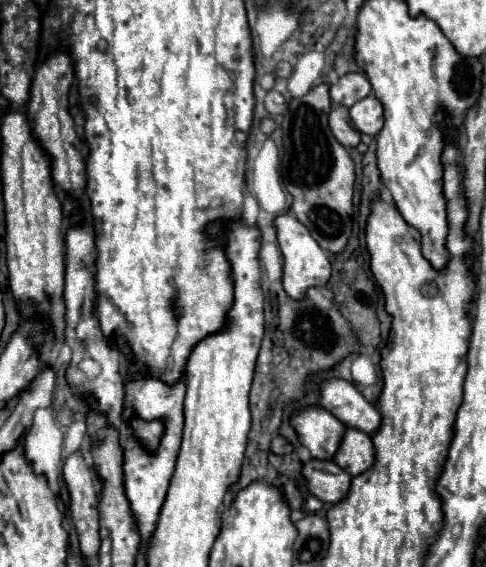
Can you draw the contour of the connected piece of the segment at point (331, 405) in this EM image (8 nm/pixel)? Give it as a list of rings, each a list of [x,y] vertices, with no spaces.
[[[328,380],[322,384],[322,408],[332,412],[346,426],[362,430],[368,436],[374,436],[382,424],[378,408],[346,380]]]

